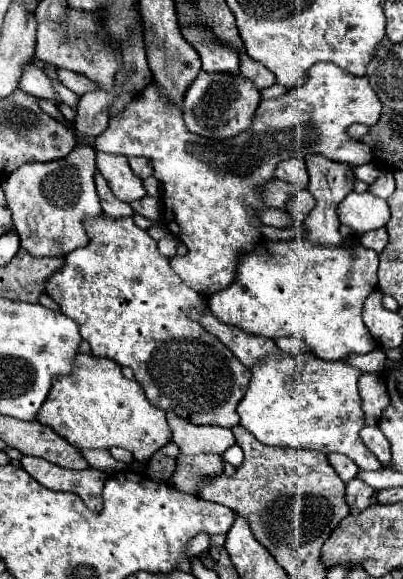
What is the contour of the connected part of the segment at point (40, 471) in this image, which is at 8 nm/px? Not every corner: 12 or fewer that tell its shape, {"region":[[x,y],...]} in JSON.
{"region":[[23,456],[21,466],[51,490],[69,490],[99,512],[107,474],[63,470]]}

